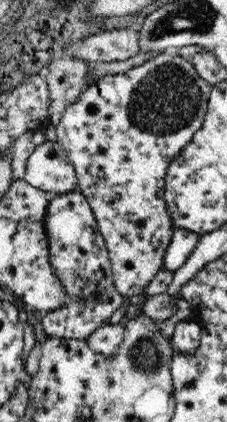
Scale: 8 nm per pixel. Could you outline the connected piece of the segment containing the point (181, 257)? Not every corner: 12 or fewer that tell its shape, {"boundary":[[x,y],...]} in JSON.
{"boundary":[[175,228],[161,268],[181,269],[197,245],[198,233]]}

